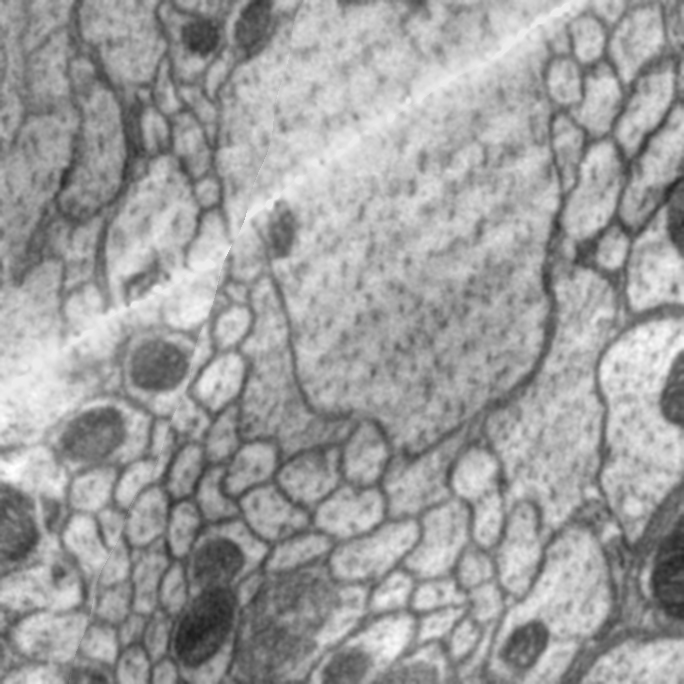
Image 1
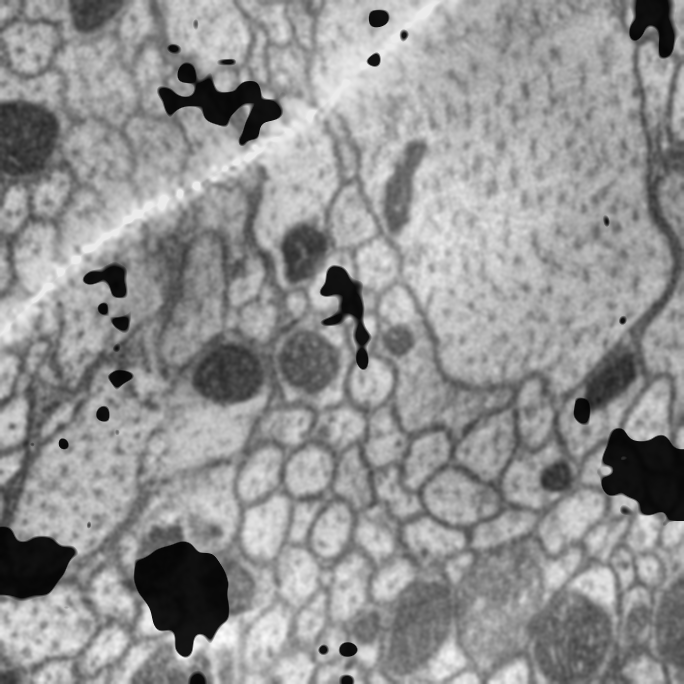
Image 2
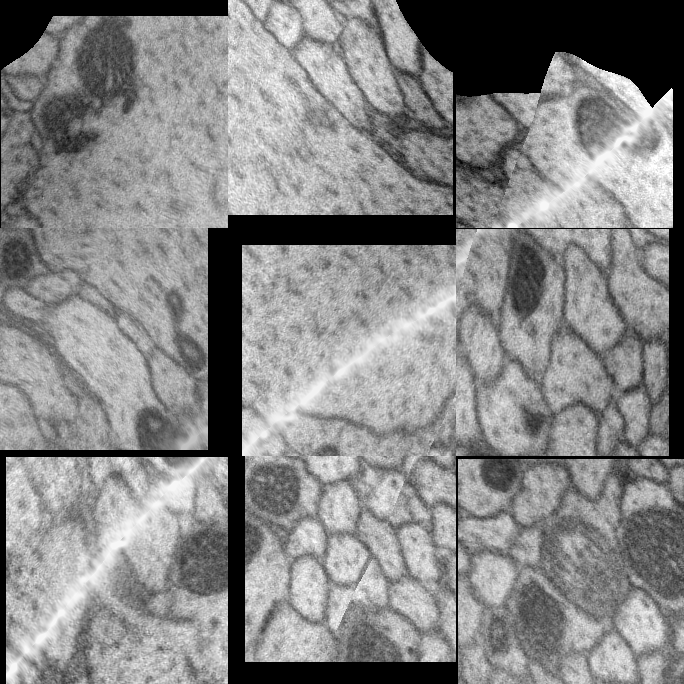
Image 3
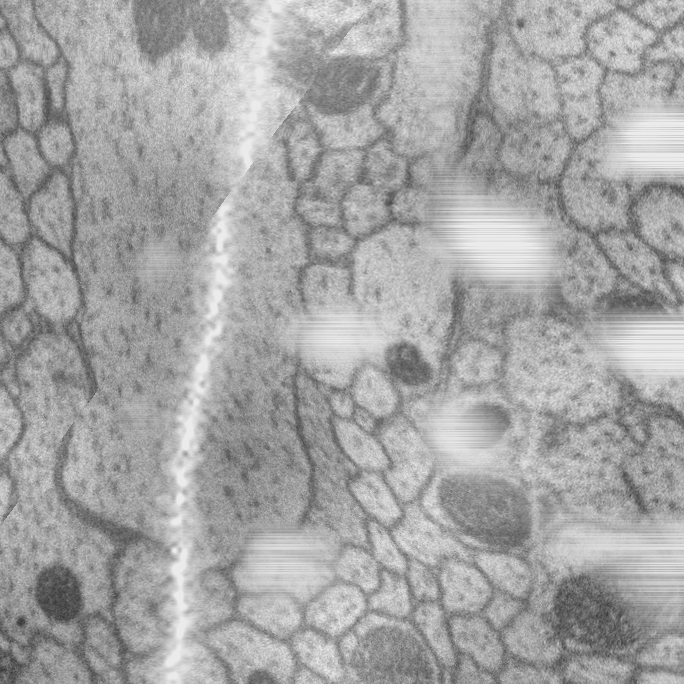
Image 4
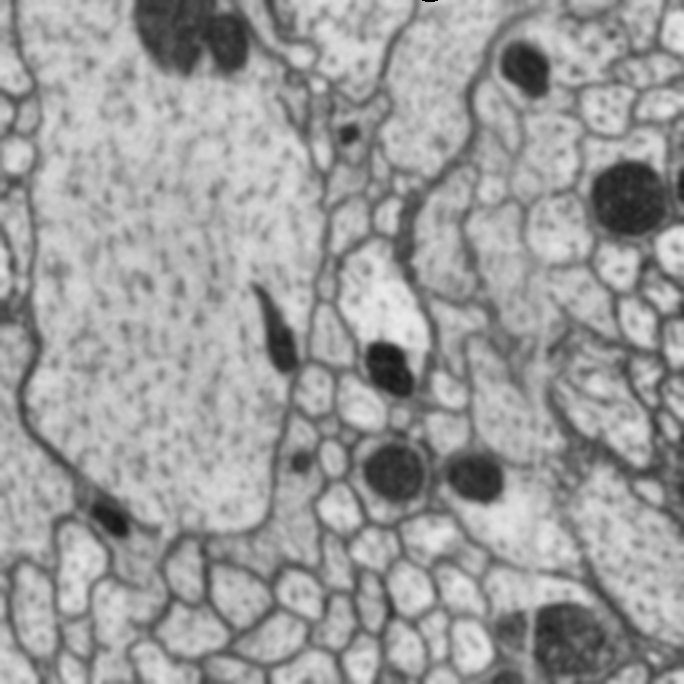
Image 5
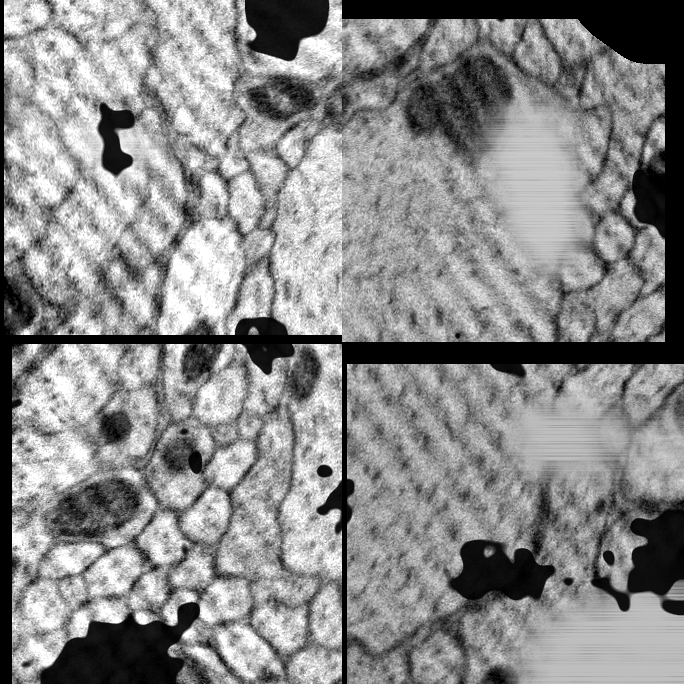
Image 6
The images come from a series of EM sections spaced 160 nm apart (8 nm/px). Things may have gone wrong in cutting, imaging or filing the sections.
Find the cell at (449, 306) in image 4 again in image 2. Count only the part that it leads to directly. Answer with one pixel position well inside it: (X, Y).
(304, 174)

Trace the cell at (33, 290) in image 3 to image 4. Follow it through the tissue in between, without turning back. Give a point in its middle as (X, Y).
(362, 204)

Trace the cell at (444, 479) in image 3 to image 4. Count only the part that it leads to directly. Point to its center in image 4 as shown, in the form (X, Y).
(394, 599)

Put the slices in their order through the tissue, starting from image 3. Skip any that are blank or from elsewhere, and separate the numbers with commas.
3, 2, 5, 1, 6, 4

